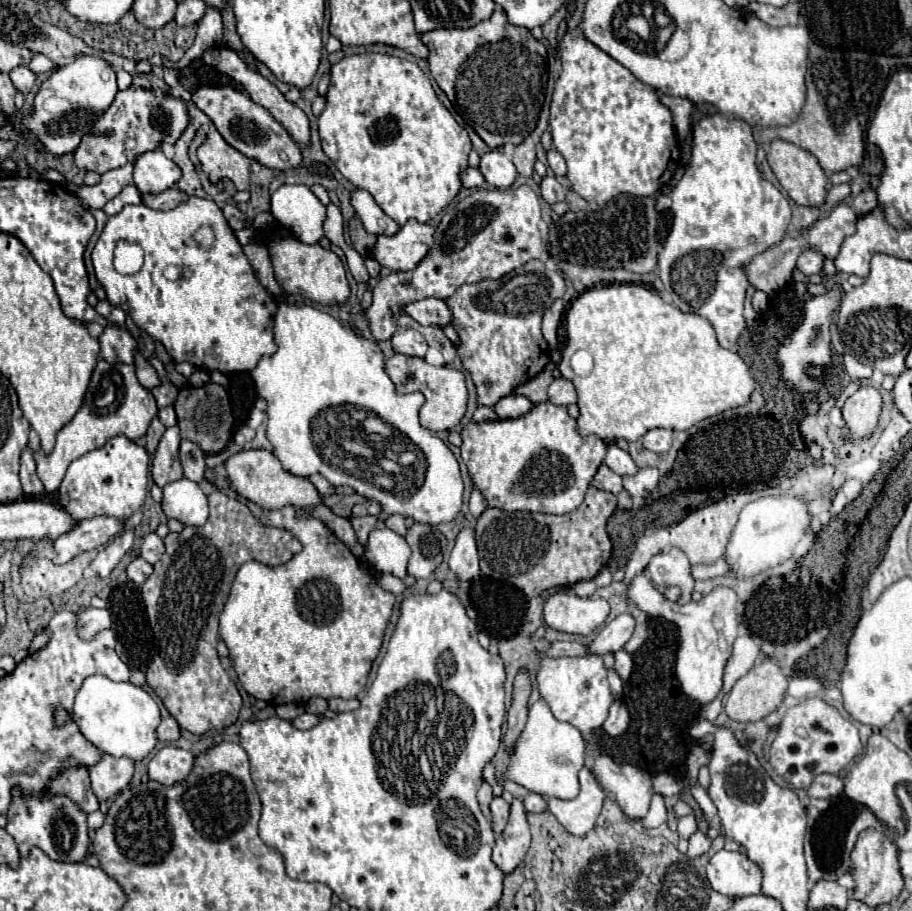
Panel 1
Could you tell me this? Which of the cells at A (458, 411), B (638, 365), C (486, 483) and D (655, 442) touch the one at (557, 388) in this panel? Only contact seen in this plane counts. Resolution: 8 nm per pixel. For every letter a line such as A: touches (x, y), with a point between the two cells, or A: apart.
A: apart
B: touches (573, 385)
C: touches (556, 404)
D: apart

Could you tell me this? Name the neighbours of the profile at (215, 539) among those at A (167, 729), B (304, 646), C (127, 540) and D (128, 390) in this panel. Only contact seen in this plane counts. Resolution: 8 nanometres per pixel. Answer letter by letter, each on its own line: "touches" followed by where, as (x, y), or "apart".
A: touches (176, 721)
B: touches (262, 564)
C: apart
D: apart

